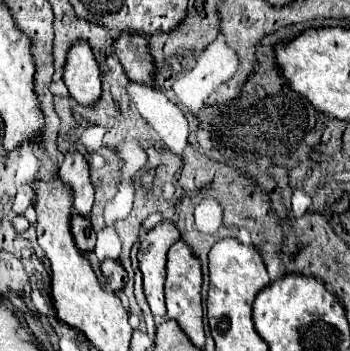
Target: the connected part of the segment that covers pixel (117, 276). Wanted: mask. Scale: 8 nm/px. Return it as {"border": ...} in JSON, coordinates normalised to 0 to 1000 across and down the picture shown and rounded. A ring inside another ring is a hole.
{"border":[[[297,744],[291,749],[291,783],[303,789],[320,829],[349,823],[366,801],[366,778],[354,772],[354,761],[337,744]]]}

